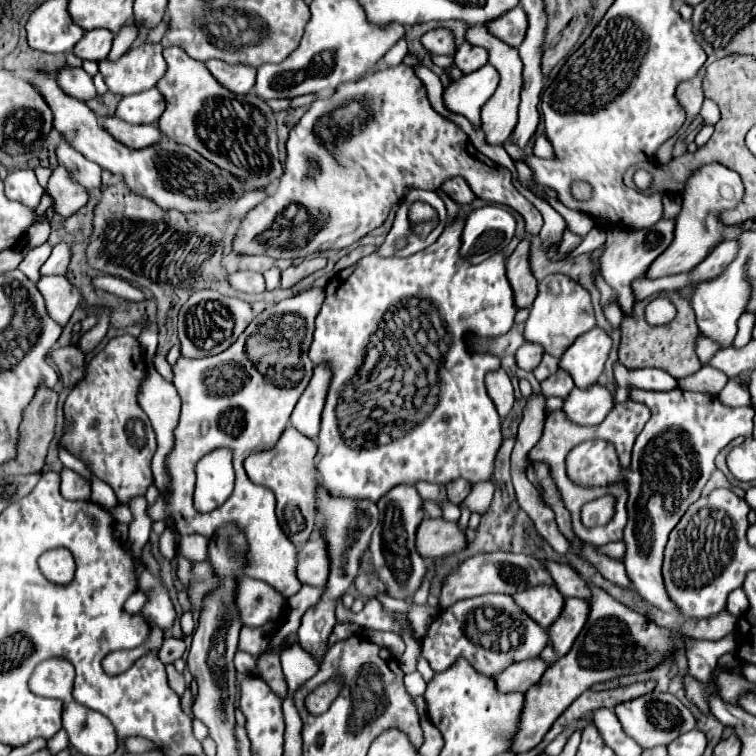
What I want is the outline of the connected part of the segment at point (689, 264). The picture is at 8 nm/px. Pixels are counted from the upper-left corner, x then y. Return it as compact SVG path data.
M713 162L705 164L705 194L683 194L683 210L677 216L675 240L673 244L651 264L647 278L661 278L681 272L691 272L697 268L721 242L737 240L745 230L741 226L727 226L719 220L719 214L725 210L733 210L743 200L745 186L739 174L729 170L727 166Z

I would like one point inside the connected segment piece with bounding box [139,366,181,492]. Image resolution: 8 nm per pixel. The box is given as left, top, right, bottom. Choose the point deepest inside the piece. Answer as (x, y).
(159, 399)

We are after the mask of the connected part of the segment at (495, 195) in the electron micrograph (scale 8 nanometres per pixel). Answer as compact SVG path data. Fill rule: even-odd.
M399 64L399 66L395 66L395 68L383 68L383 70L379 70L379 72L373 72L371 76L369 76L369 74L367 74L367 76L363 76L363 78L361 78L359 82L347 82L347 84L343 84L343 86L339 86L339 88L337 88L337 92L335 92L335 94L333 94L331 98L327 98L327 100L317 100L315 104L311 104L311 108L309 108L309 110L305 112L305 116L303 116L303 118L301 118L301 120L299 120L299 122L297 122L297 124L295 124L295 126L291 128L291 132L289 132L289 140L287 140L287 160L285 160L285 172L283 172L283 176L281 176L281 180L279 180L279 186L277 186L277 190L275 190L275 194L271 194L271 196L269 196L267 200L263 200L263 202L261 202L259 206L255 206L255 208L253 208L253 210L251 210L251 212L249 212L249 214L247 214L247 216L245 216L245 218L241 220L241 224L239 224L239 228L237 228L237 232L235 232L235 236L233 236L233 244L231 244L231 248L233 248L233 252L235 252L235 254L267 254L267 256L271 256L271 258L301 258L301 256L309 256L309 254L315 254L315 252L323 252L323 250L329 250L329 248L347 248L347 246L351 246L351 244L355 244L355 242L357 242L359 238L363 238L365 234L369 234L371 230L375 230L377 226L381 226L381 224L383 224L383 222L387 220L387 216L389 216L389 212L391 212L391 208L393 208L393 206L395 206L395 204L397 204L397 202L401 200L401 196L403 196L403 192L405 192L405 188L407 188L407 186L409 186L409 188L423 188L423 190L437 190L437 188L439 188L439 186L441 186L441 184L443 184L443 182L445 182L447 178L455 178L455 176L463 176L463 178L467 178L467 182L469 182L469 186L471 186L471 190L475 192L475 196L477 196L477 198L483 198L483 200L489 200L489 202L495 202L495 204L505 204L505 206L509 206L509 208L513 208L513 210L517 210L517 212L519 212L519 214L521 214L521 216L525 218L525 222L527 222L527 232L529 232L529 234L537 234L537 232L541 230L541 226L543 226L543 218L541 218L541 214L539 214L539 210L537 210L537 208L535 208L535 206L533 206L533 204L531 204L531 202L529 202L527 198L523 198L523 196L521 196L521 194L517 192L517 188L513 186L513 180L511 180L511 172L509 172L507 168L503 168L503 166L499 166L499 164L495 164L493 160L489 160L489 158L487 158L487 156L483 156L481 152L477 152L477 150L475 150L475 146L471 144L471 140L469 140L469 136L467 136L467 134L465 134L465 132L463 132L463 130L461 130L459 126L455 126L453 122L449 122L447 118L443 118L441 114L437 114L437 112L435 112L435 110L431 108L431 104L429 104L429 100L427 100L427 90L425 90L425 86L423 86L423 82L421 82L421 80L419 80L419 78L415 76L415 72L413 72L413 68L411 68L411 66L403 66L403 64ZM357 100L369 100L369 104L371 104L371 110L373 110L373 114L369 114L369 108L367 108L367 102L357 102ZM367 114L369 114L369 120L367 120L367 124L365 124L365 128L361 128L361 130L359 130L359 126L357 126L357 124L355 124L353 120L359 120L359 118L365 118ZM319 136L349 136L349 138L345 138L343 142L335 142L333 146L329 146L329 148L327 148L327 146L325 146L325 144L321 142L321 138L319 138ZM293 204L297 206L297 214L295 214L295 216L287 216L287 208L289 208L289 206L293 206ZM303 208L305 208L307 212L311 212L311 216L303 216L303 214L301 214L301 212L303 212ZM305 222L307 222L307 232L287 232L287 228L289 228L289 226L305 226Z

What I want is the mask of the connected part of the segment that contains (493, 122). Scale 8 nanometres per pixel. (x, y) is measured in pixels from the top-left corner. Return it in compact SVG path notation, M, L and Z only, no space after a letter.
M467 26L465 38L469 44L479 44L489 50L489 64L493 64L501 76L501 82L495 90L495 94L489 98L489 102L481 110L481 122L483 122L483 132L487 136L489 144L503 144L511 132L517 126L517 106L519 106L519 94L521 94L521 72L523 72L523 62L519 58L517 48L505 44L497 36L491 36L491 32L485 26Z

